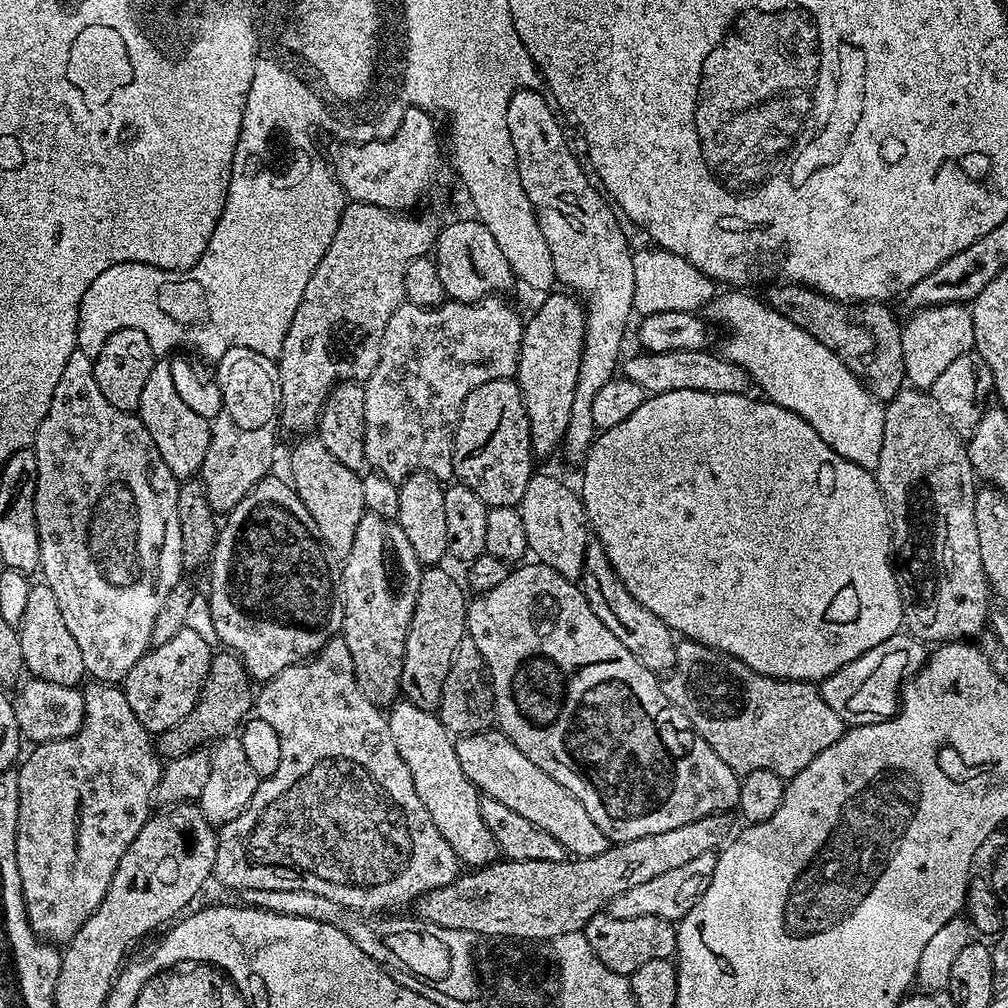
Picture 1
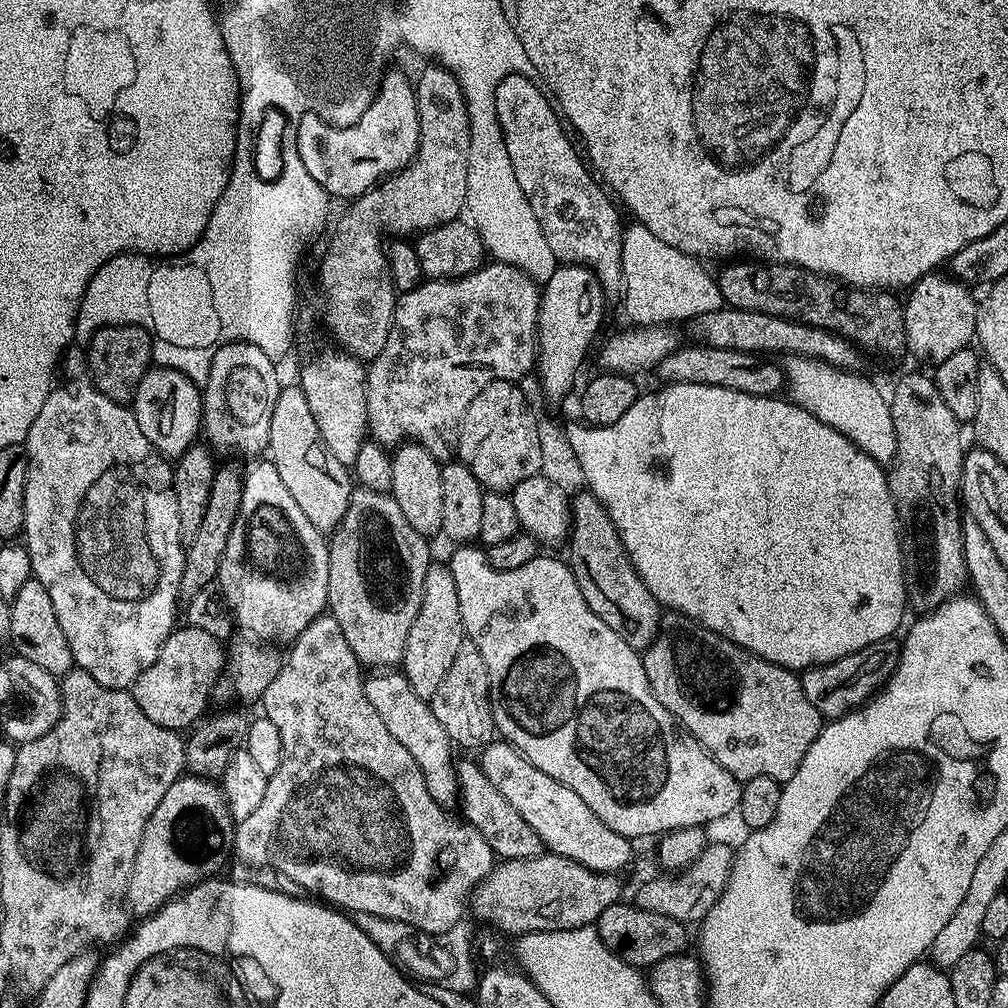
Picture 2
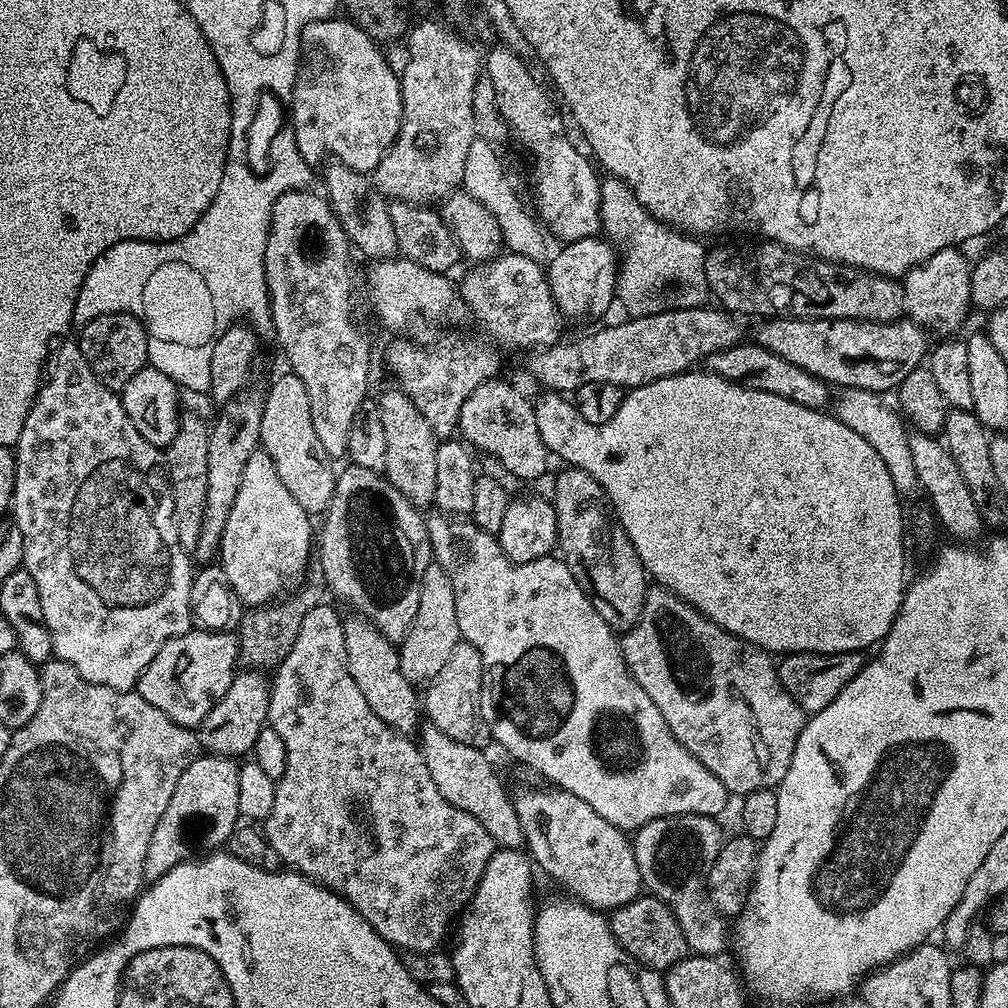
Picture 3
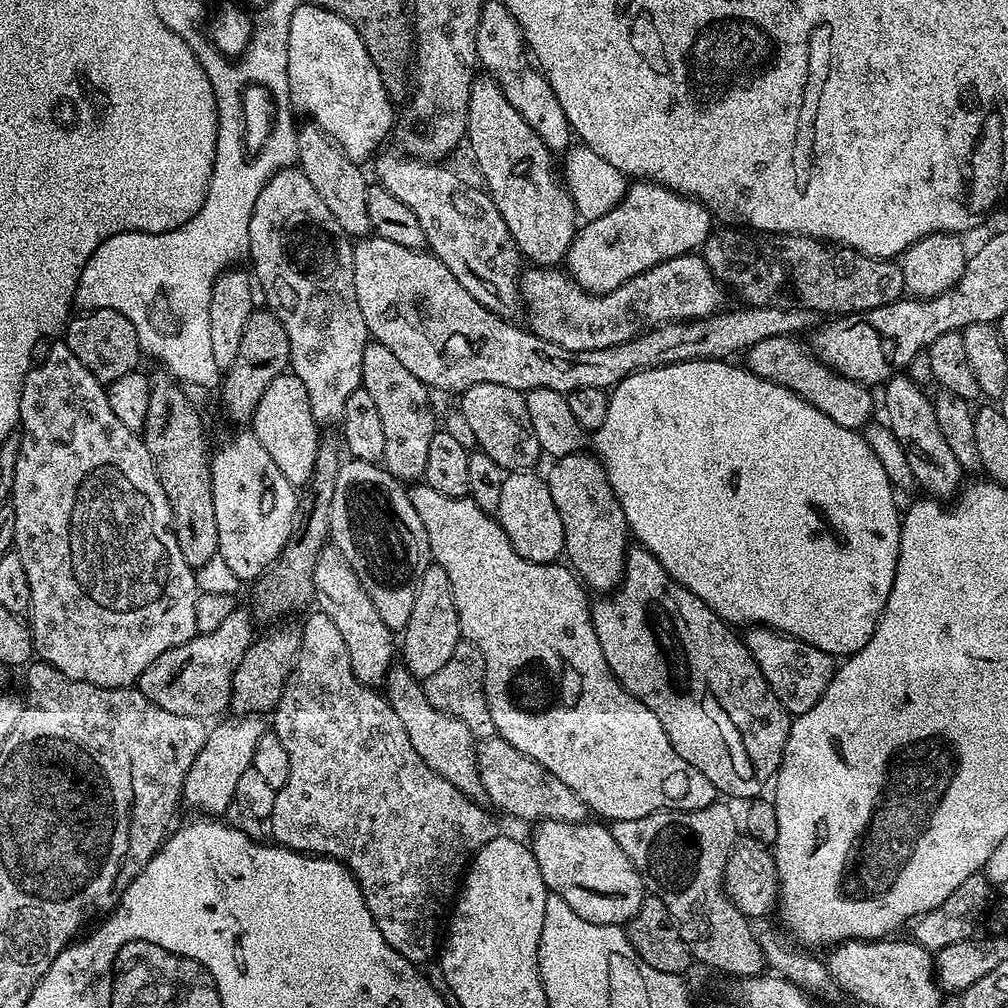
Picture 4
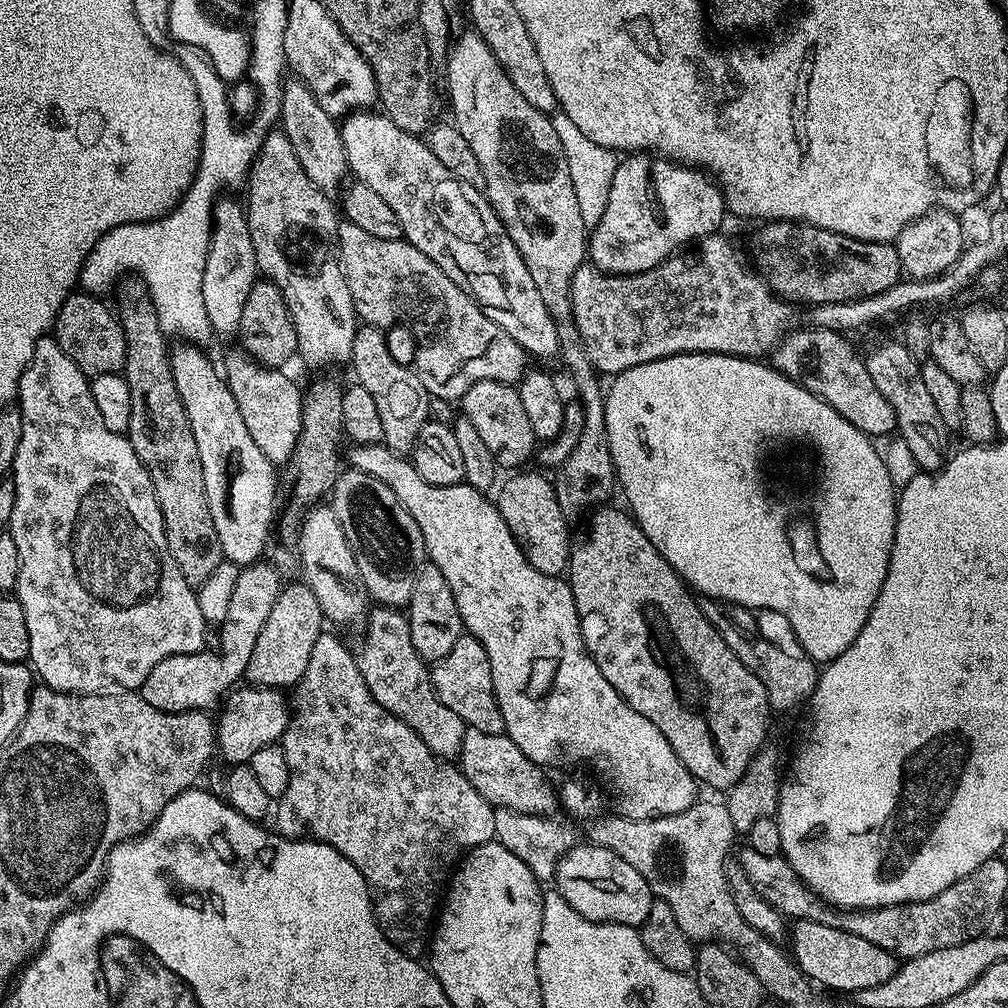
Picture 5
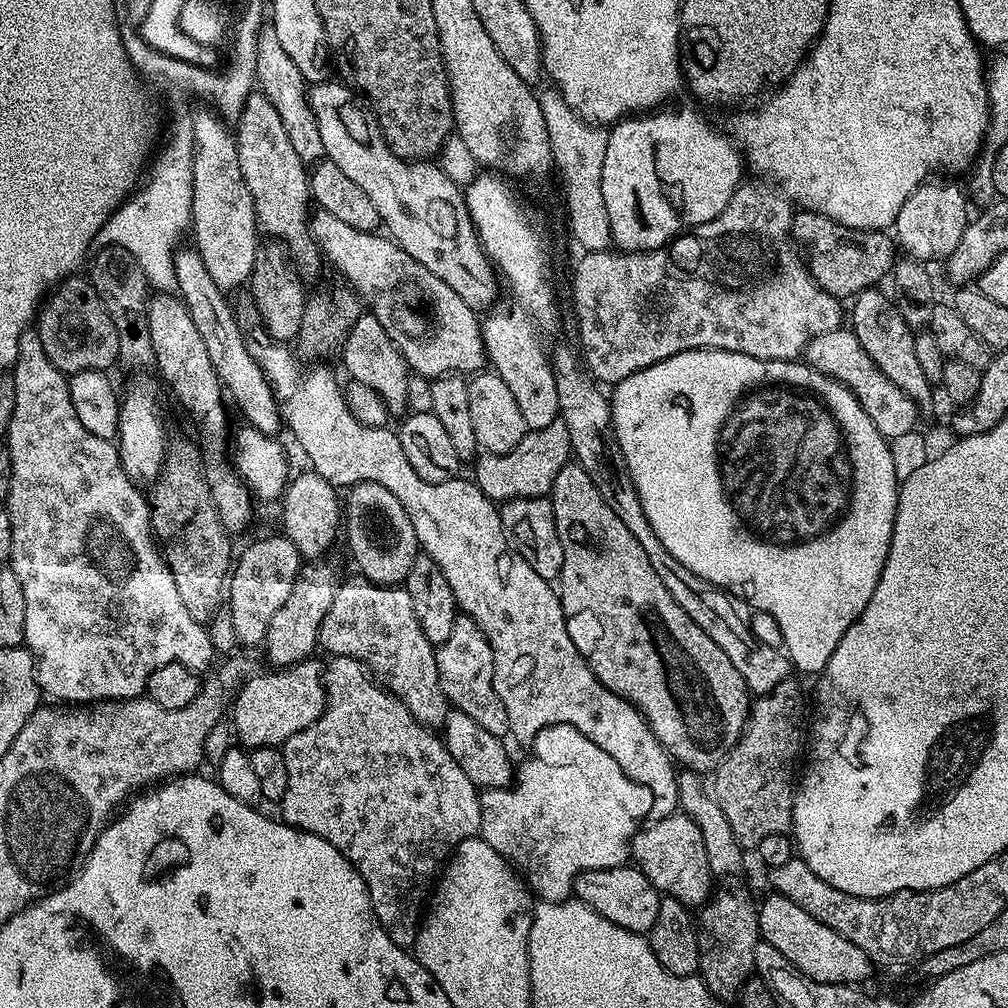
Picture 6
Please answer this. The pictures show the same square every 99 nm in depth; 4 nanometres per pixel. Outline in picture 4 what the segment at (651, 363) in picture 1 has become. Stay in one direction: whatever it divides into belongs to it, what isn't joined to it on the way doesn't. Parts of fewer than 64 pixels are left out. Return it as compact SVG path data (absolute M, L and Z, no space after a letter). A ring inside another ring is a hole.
M775 336L765 338L763 342L754 342L754 346L746 353L746 367L749 372L766 382L774 382L794 394L798 394L810 406L822 410L826 418L834 418L838 426L846 426L857 430L863 429L873 419L872 396L865 385L854 382L850 378L840 376L827 368L816 357L815 352L803 339L796 336Z

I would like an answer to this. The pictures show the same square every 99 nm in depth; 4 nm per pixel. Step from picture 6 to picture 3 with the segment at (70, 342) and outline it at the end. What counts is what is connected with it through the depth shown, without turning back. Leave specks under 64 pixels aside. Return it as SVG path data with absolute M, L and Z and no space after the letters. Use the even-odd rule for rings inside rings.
M104 312L98 318L86 322L79 329L78 343L90 370L102 382L102 386L119 390L148 364L148 331L134 314L129 312Z

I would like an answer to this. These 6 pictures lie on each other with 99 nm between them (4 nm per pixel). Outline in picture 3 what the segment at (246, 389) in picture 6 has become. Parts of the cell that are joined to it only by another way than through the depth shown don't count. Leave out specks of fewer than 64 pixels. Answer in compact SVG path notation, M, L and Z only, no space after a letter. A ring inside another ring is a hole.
M285 371L285 376L280 376L264 396L264 409L262 410L262 426L260 427L260 448L274 462L278 470L278 478L282 478L282 486L294 494L294 502L302 506L302 510L309 514L327 513L332 495L336 489L337 469L332 469L333 457L322 450L322 442L318 442L318 434L314 431L314 418L310 418L310 397L306 395L306 382L298 378L295 372Z

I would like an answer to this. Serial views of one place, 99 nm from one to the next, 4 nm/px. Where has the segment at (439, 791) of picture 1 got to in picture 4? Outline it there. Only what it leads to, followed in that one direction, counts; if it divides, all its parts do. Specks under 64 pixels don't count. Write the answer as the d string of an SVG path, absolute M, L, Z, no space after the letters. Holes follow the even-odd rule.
M326 546L318 554L318 562L314 566L314 586L314 600L319 611L324 612L326 618L332 619L334 626L338 626L338 631L342 634L342 642L346 642L354 678L369 686L383 685L389 668L394 664L393 629L388 628L386 622L382 622L382 614L374 610L370 594L366 594L366 590L362 590L358 582L358 574L354 574L344 555L336 548Z

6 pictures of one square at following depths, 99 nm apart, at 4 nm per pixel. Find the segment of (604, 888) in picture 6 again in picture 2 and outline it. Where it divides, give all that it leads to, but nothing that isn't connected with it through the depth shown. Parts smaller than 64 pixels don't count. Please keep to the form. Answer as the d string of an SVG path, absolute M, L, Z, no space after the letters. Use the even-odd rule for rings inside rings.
M507 742L487 744L479 753L478 763L482 774L490 778L497 790L526 818L530 830L538 834L541 845L551 855L568 858L586 866L595 872L623 873L623 868L632 860L633 841L627 836L618 834L574 794L562 782L550 778L550 774L542 774L538 766L534 766L517 748Z

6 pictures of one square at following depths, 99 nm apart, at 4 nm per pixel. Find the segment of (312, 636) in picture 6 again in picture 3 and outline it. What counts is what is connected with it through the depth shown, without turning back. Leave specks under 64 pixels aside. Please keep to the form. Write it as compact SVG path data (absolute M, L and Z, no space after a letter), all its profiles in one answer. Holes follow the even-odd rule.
M237 671L230 682L230 690L222 694L220 701L210 710L210 714L206 714L206 718L198 725L201 749L214 756L247 757L254 742L258 742L258 734L268 723L271 693L269 677L263 671Z

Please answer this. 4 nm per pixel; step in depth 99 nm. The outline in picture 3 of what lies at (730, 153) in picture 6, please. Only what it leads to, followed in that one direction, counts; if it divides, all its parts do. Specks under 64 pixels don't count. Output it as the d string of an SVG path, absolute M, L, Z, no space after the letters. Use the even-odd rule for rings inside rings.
M594 236L569 240L561 248L564 249L556 257L553 255L546 264L548 285L561 317L568 319L569 316L572 320L596 320L599 316L606 315L608 307L616 300L617 249L607 239Z

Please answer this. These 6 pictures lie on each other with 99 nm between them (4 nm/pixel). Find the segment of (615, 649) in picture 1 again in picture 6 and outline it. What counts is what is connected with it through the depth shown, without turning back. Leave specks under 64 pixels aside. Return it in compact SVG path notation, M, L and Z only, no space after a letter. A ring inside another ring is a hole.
M457 478L452 480L452 548L427 548L423 555L434 558L434 562L438 562L438 566L442 570L442 574L446 574L446 582L450 582L450 590L454 590L454 598L456 599L457 609L463 615L469 616L474 622L478 622L478 626L482 630L482 634L486 634L486 642L490 642L490 650L494 650L494 690L498 690L498 698L502 698L502 706L506 706L506 715L510 717L510 733L513 737L517 736L520 740L535 741L536 736L544 728L549 728L555 724L569 724L574 726L586 738L590 738L590 742L594 742L598 746L602 746L602 750L606 750L606 754L610 754L610 758L614 758L622 766L622 770L634 782L638 782L642 786L646 786L646 790L650 790L652 795L652 811L650 813L652 820L661 820L663 816L671 816L677 811L680 803L680 795L678 794L678 775L677 765L674 763L668 751L660 745L658 738L652 733L648 727L647 720L641 716L632 704L629 704L623 696L614 694L600 680L596 679L595 674L590 670L590 666L582 658L582 654L574 646L574 642L570 642L570 634L568 633L568 621L565 617L557 589L546 578L542 578L534 570L530 570L530 566L526 562L526 558L522 558L516 549L512 546L507 532L505 532L502 522L500 521L499 507L490 499L490 497L481 490L471 479L463 480Z

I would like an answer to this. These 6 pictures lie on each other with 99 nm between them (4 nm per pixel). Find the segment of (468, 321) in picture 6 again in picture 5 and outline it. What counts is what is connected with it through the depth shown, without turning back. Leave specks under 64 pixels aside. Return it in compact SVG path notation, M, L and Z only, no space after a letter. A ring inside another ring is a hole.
M347 222L336 225L336 246L357 317L365 325L381 330L405 324L412 331L416 339L414 371L429 397L456 402L478 382L493 380L515 385L523 380L530 363L528 353L498 322L490 322L484 311L454 286L422 250L403 238L374 238L362 226Z

